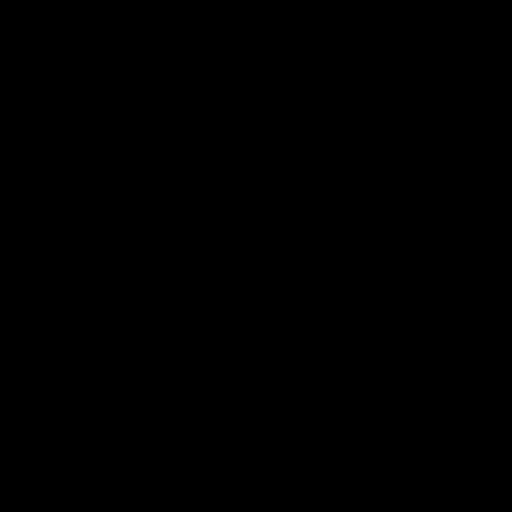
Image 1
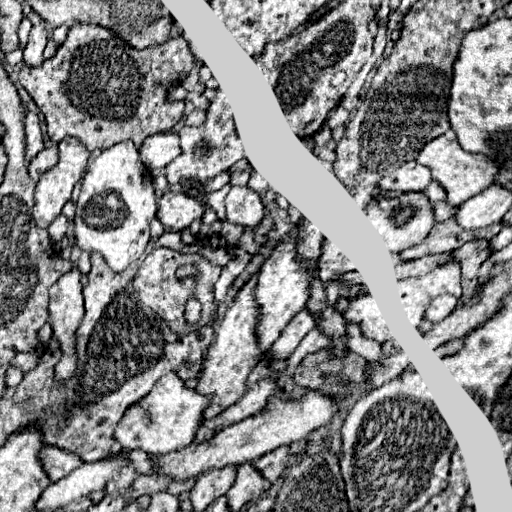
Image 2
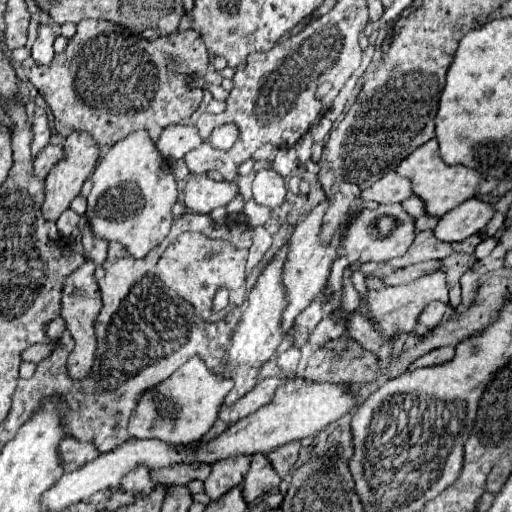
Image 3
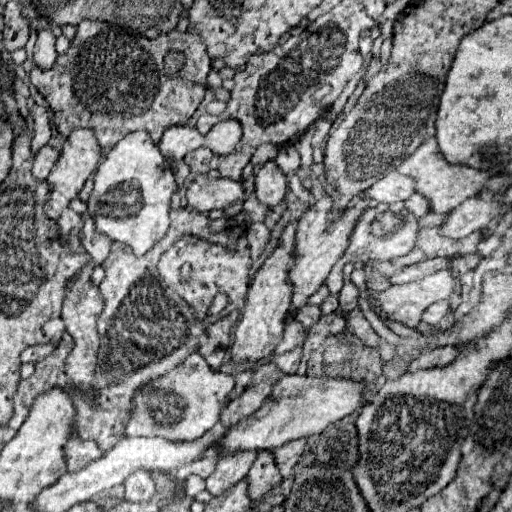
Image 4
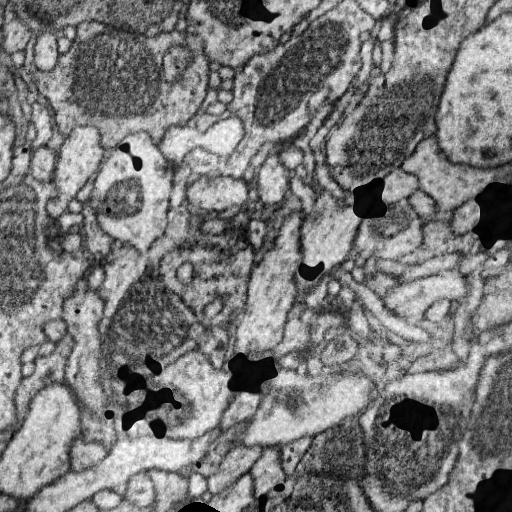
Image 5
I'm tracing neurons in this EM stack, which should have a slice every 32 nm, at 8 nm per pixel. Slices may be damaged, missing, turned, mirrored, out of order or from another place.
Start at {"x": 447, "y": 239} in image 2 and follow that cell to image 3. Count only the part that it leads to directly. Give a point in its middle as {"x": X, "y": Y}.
{"x": 425, "y": 247}

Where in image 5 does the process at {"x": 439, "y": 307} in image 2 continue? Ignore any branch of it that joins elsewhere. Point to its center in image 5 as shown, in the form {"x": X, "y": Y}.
{"x": 437, "y": 313}

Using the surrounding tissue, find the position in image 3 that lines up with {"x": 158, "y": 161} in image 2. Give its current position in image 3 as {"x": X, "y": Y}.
{"x": 177, "y": 150}

